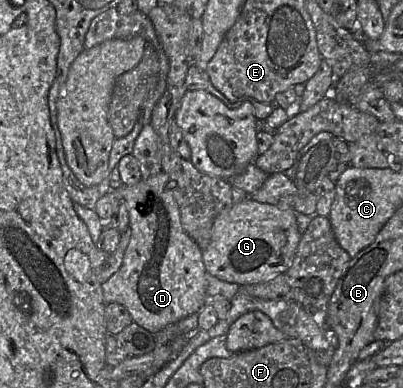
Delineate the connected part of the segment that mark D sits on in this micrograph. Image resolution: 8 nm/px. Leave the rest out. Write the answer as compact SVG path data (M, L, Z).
M161 171L134 185L110 188L97 200L93 209L103 224L117 212L120 201L124 200L127 204L130 240L124 252L120 269L102 284L103 297L106 305L119 303L125 306L133 322L152 334L189 315L198 313L209 302L206 295L207 272L203 263L202 250L182 227L180 211L173 197L174 187L175 182Z

